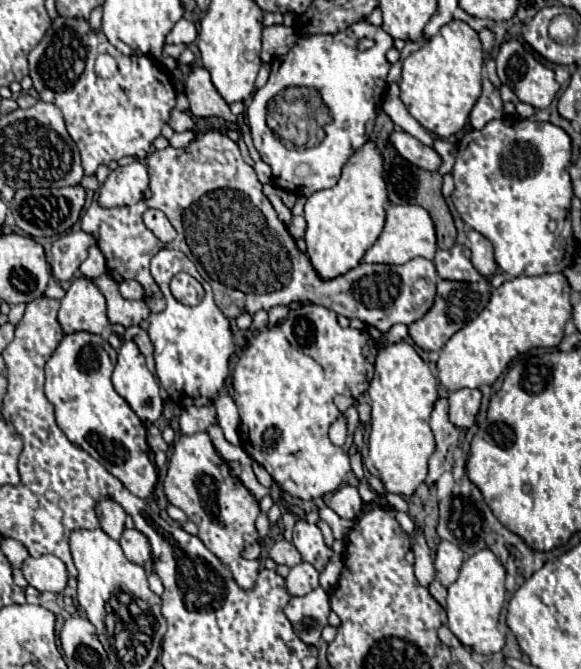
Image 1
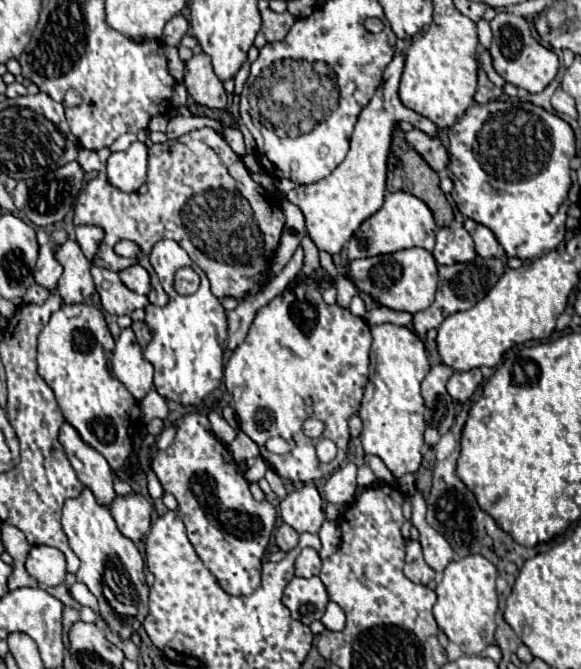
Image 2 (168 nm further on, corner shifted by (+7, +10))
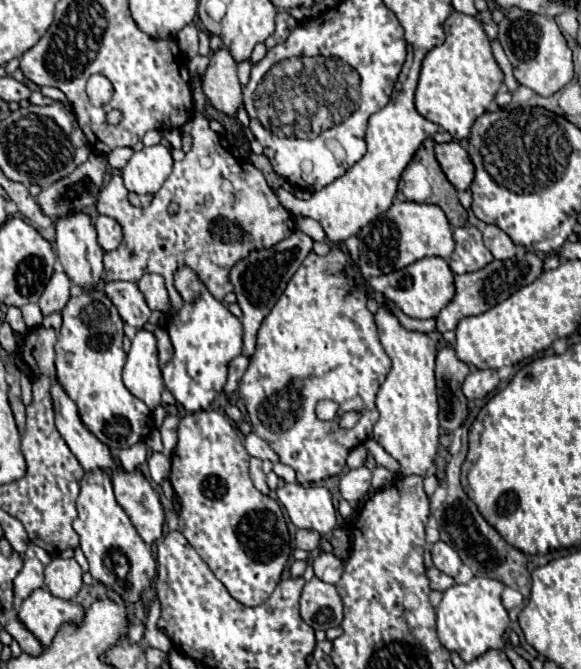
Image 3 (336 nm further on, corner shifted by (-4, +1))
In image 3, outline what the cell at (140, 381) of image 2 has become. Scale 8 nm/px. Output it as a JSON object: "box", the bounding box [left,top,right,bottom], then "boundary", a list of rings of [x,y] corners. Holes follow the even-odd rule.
{"box":[124,330,164,410],"boundary":[[[138,330],[124,364],[124,384],[150,410],[160,404],[164,380],[158,366],[156,338],[148,330]]]}

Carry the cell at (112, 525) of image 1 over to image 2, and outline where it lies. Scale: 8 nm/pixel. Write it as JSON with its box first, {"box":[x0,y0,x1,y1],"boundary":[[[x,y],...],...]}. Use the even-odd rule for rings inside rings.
{"box":[59,421,115,505],"boundary":[[[67,421],[59,429],[59,441],[79,481],[95,493],[99,503],[111,505],[111,501],[115,499],[115,491],[113,469],[109,467],[107,459],[101,453],[97,453],[91,445],[87,445],[77,433],[77,429],[73,429],[73,425],[69,425]]]}

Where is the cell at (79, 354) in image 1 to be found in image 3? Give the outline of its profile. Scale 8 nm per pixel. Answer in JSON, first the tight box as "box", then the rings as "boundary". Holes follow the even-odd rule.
{"box":[56,292,154,448],"boundary":[[[82,292],[78,298],[70,298],[66,308],[62,310],[62,330],[56,342],[56,370],[58,370],[58,382],[78,406],[78,414],[84,422],[84,426],[108,448],[130,448],[150,434],[154,428],[152,412],[146,408],[144,402],[140,402],[136,396],[130,394],[130,390],[122,382],[122,368],[126,360],[126,352],[122,348],[122,332],[124,322],[120,322],[120,316],[116,314],[116,308],[112,302],[108,302],[104,292]]]}

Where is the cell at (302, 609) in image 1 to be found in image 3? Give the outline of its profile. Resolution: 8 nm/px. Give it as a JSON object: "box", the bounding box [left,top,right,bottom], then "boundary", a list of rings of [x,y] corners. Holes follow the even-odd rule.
{"box":[300,576,342,630],"boundary":[[[316,576],[306,582],[300,596],[300,616],[314,630],[328,630],[342,622],[342,600],[332,584]]]}

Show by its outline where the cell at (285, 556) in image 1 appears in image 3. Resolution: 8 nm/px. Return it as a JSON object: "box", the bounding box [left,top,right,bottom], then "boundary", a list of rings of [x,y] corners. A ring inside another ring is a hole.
{"box":[296,530,320,550],"boundary":[[[298,530],[296,532],[296,548],[300,550],[314,550],[318,546],[318,540],[320,540],[320,534],[316,534],[314,530]]]}

